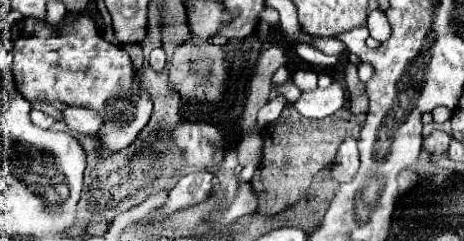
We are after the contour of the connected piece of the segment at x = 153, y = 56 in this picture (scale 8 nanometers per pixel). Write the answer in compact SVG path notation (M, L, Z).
M158 47L158 49L154 49L154 51L150 53L148 61L150 61L150 67L152 67L154 71L162 71L162 69L166 67L166 53Z

